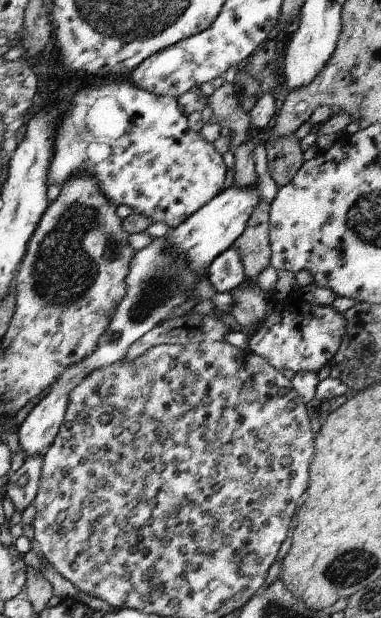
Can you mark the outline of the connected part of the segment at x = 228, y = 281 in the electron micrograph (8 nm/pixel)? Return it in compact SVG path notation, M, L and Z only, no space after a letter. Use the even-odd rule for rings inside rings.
M232 246L213 260L206 274L217 293L229 293L246 280L239 253Z

